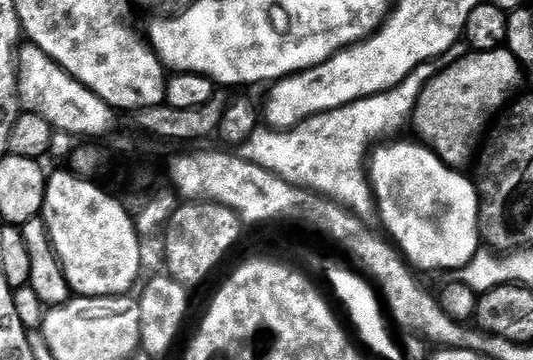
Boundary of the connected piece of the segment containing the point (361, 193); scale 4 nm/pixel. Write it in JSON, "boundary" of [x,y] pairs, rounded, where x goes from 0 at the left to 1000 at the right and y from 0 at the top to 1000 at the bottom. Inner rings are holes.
{"boundary":[[[820,172],[799,175],[782,186],[734,253],[705,258],[698,269],[660,281],[638,303],[623,303],[548,364],[518,364],[497,347],[486,350],[465,392],[445,400],[443,425],[458,447],[473,447],[523,486],[550,519],[617,547],[632,572],[649,578],[681,614],[700,611],[705,567],[702,531],[694,522],[690,433],[704,400],[726,381],[745,378],[739,372],[775,333],[784,272],[824,194]]]}

